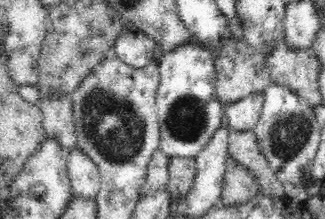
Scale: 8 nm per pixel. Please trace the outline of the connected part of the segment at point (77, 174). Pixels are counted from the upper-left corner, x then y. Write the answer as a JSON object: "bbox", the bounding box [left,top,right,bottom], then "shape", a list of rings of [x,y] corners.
{"bbox":[67,145,101,200],"shape":[[[78,145],[69,152],[67,171],[73,194],[96,200],[101,187],[101,174],[98,165]]]}

